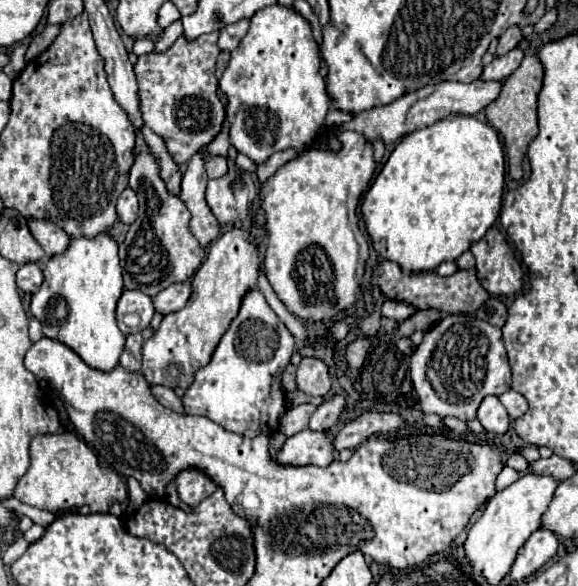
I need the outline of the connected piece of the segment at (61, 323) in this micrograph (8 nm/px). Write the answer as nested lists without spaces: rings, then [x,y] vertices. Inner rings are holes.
[[[97,234],[95,238],[71,238],[71,244],[65,252],[55,254],[43,266],[43,284],[31,298],[31,312],[43,324],[43,336],[59,340],[77,352],[89,366],[97,370],[113,370],[119,364],[119,354],[125,346],[125,336],[115,322],[115,306],[123,294],[123,276],[117,256],[117,242],[107,234]]]

